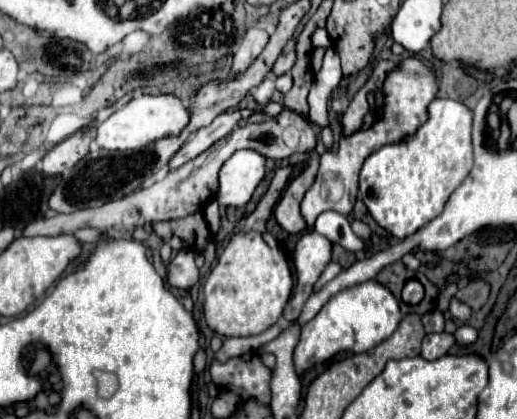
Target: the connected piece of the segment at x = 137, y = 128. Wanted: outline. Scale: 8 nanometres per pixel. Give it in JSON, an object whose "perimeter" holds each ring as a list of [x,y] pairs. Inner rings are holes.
{"perimeter":[[[139,94],[123,108],[113,112],[103,124],[97,128],[97,144],[105,150],[133,150],[145,148],[157,140],[179,136],[191,120],[189,106],[175,94]]]}

